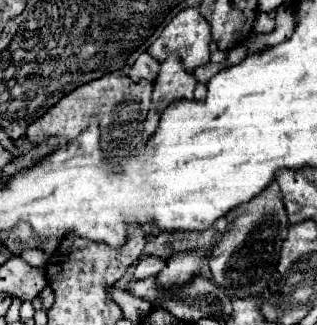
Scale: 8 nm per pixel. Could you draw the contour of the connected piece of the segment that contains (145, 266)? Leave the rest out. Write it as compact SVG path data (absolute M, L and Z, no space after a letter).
M145 256L135 268L135 278L141 280L141 278L147 278L147 276L155 276L157 272L163 270L163 266L165 266L163 258L149 258L149 256Z

